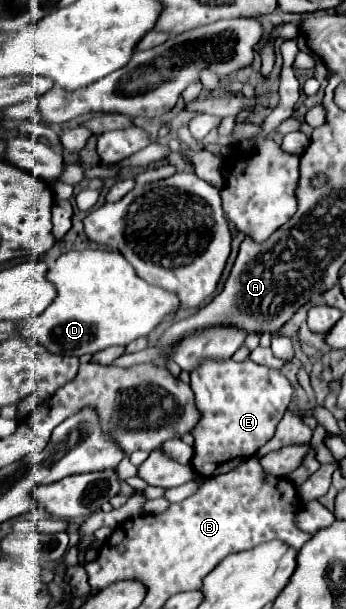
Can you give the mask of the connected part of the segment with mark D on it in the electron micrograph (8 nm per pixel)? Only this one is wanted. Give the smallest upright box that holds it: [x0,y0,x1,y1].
[16,250,176,356]

